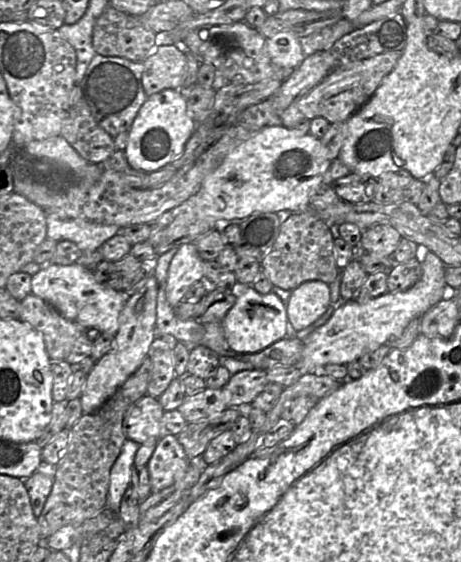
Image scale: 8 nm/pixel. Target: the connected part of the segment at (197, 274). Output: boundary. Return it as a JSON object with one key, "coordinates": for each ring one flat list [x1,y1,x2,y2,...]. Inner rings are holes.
{"coordinates":[[194,243,178,247,169,266,166,286,166,298,173,308,183,302,185,294,194,284,204,281,204,262]]}

